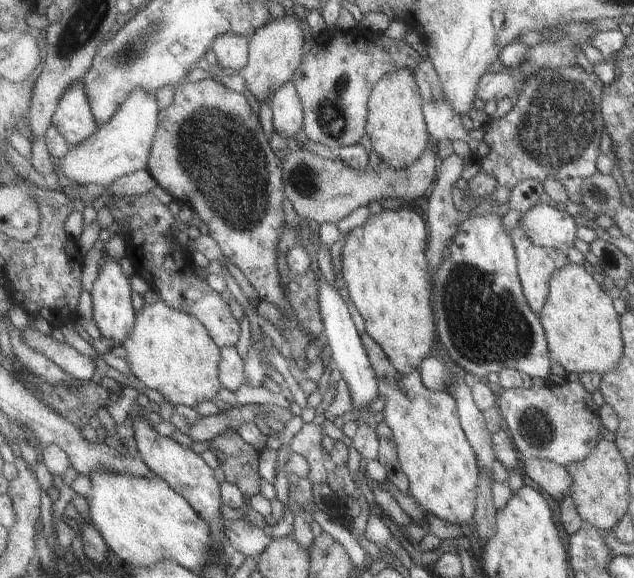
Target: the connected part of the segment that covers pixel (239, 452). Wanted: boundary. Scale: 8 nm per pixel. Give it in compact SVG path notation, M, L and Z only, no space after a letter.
M235 429L219 435L211 442L227 480L243 490L248 502L255 498L261 492L261 451L249 444Z

